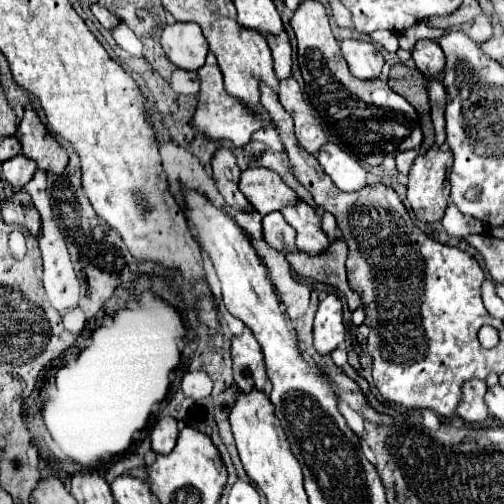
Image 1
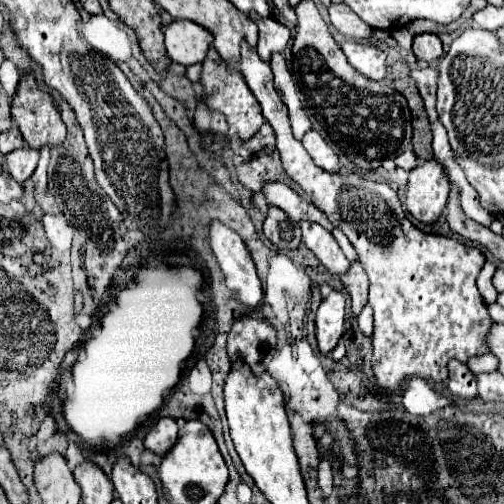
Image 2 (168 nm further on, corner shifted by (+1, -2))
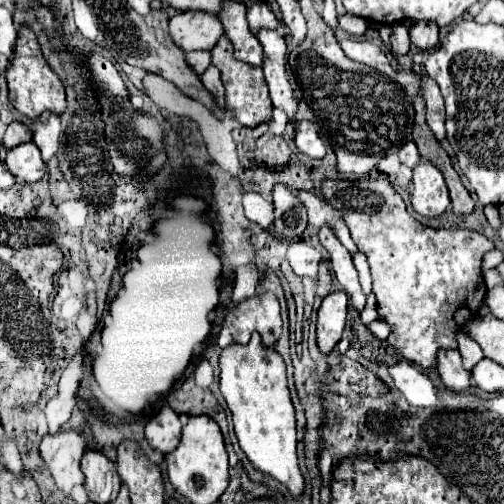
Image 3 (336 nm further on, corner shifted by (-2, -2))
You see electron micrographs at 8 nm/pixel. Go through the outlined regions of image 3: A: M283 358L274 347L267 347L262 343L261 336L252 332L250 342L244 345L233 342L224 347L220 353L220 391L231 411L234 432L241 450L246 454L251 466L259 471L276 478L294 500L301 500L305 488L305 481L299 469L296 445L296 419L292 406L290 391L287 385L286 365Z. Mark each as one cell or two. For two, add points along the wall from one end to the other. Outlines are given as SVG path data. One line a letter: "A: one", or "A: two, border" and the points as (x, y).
A: one

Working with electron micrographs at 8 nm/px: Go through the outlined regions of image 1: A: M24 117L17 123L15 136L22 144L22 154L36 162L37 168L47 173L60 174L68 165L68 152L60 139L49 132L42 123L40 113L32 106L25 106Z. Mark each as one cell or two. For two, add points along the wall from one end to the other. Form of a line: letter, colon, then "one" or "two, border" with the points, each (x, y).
A: one

